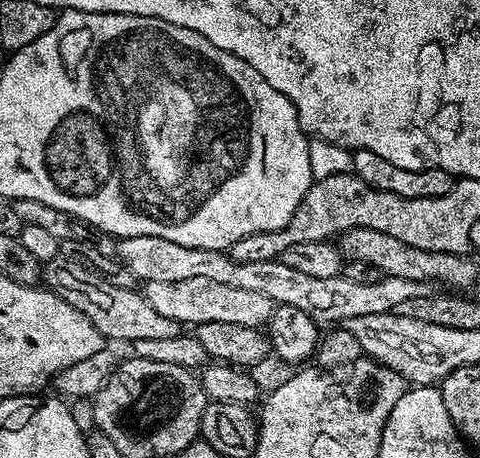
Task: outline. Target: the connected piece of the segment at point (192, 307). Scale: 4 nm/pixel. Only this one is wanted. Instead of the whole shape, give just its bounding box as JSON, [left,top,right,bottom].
[144,276,276,328]

